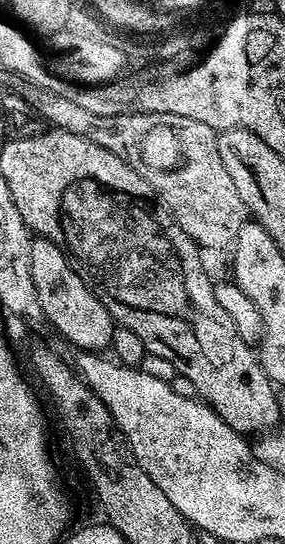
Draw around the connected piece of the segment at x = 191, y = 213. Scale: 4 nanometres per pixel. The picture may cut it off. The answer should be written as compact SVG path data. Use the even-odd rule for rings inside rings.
M37 89L31 90L28 98L35 112L51 128L76 133L126 160L132 170L148 181L159 203L170 210L180 229L184 229L199 248L229 248L249 220L249 211L220 158L219 132L214 131L212 125L176 113L96 117L80 109L80 105L56 97L56 93Z

